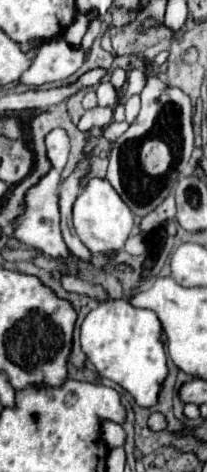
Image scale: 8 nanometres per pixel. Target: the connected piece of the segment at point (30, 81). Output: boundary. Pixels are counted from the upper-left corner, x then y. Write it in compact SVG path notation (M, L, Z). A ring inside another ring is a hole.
M95 17L93 27L87 29L87 35L83 37L79 49L73 49L63 37L51 39L45 45L41 45L35 55L35 61L31 61L29 69L19 77L19 83L27 87L41 87L45 83L63 81L71 77L83 65L83 55L99 35L99 29L101 19Z

